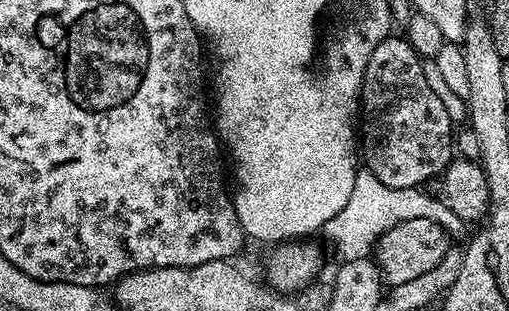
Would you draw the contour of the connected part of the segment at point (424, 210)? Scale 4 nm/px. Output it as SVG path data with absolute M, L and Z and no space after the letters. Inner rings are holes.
M367 169L359 170L356 183L352 187L351 198L340 214L329 220L322 230L323 234L336 245L339 260L351 261L369 256L379 238L397 223L408 222L410 219L432 219L435 225L454 237L466 229L466 223L452 211L445 200L428 197L422 192L424 191L419 188L387 187Z

